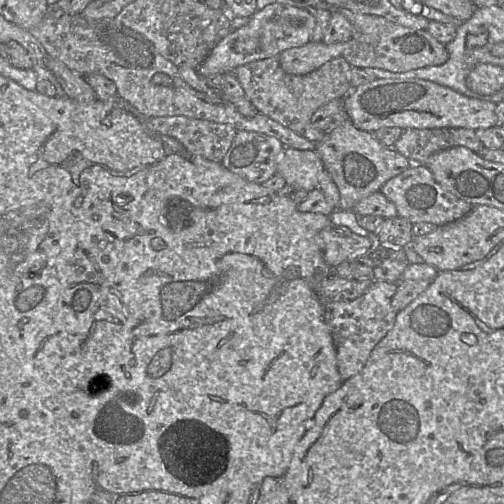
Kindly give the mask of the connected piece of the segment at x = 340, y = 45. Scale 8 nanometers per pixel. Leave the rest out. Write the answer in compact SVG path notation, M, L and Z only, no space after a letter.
M350 40L325 44L322 41L312 42L300 47L293 47L281 52L279 63L284 72L293 75L306 75L327 61L342 56L350 47Z

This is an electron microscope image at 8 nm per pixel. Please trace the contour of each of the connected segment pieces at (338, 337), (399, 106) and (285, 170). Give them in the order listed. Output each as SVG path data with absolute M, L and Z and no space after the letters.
M373 281L369 289L358 298L351 301L332 300L330 303L330 330L343 382L363 369L375 346L393 328L398 311L393 308L391 301L397 285L398 283Z
M378 78L352 88L344 97L344 106L355 127L374 132L383 127L403 130L433 128L487 129L496 126L496 103L465 96L451 88L416 78Z
M284 147L277 164L277 172L295 189L308 192L318 187L324 165L315 150L299 150Z

